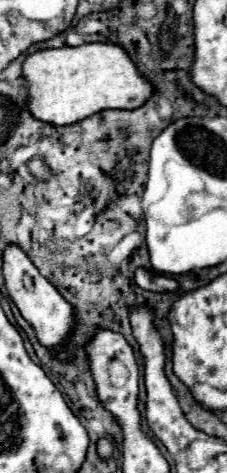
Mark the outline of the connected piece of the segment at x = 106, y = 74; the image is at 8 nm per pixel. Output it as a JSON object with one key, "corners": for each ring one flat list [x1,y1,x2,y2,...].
{"corners":[[81,44,81,46,61,46,61,48,45,48,29,54,23,62,23,78,27,82,27,108,31,116,41,122,53,126,75,124,87,116,93,116,101,110,109,108,139,108,153,94,153,84,147,82,139,70,135,68,131,56,115,44]]}

